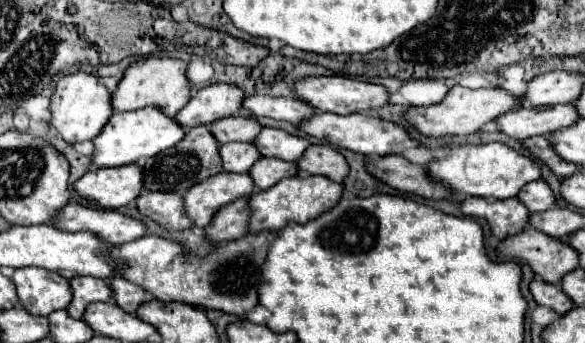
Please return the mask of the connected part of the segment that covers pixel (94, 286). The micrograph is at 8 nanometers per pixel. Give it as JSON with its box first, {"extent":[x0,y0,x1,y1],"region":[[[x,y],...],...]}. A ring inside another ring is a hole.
{"extent":[68,277,114,319],"region":[[[74,277],[70,279],[72,285],[72,303],[68,307],[68,313],[74,319],[82,319],[86,307],[94,301],[112,301],[114,291],[104,279],[96,277]]]}

